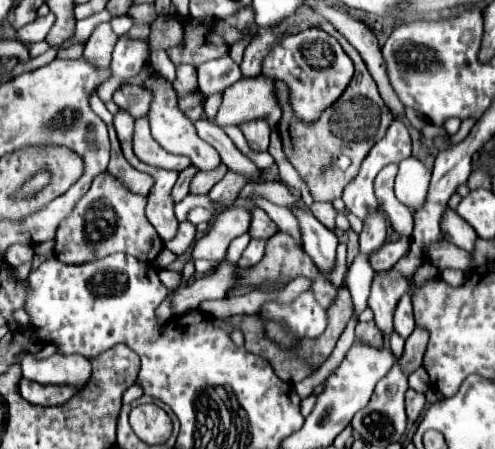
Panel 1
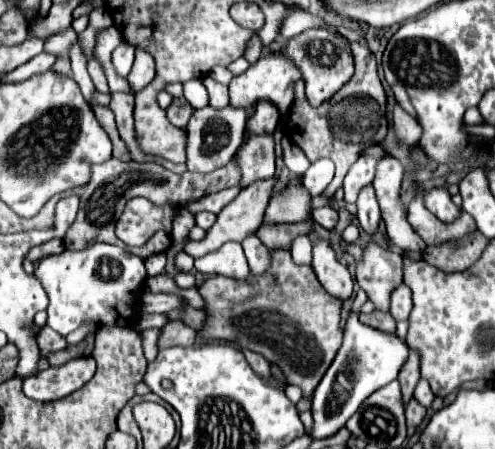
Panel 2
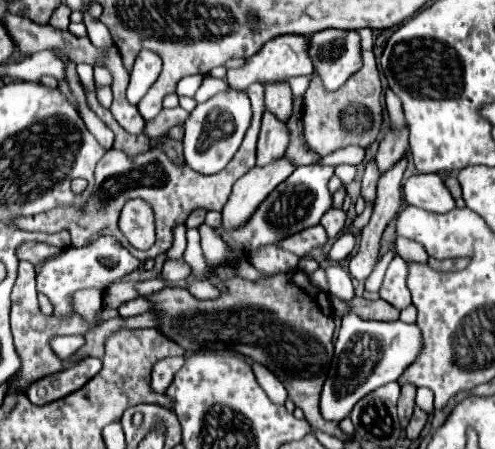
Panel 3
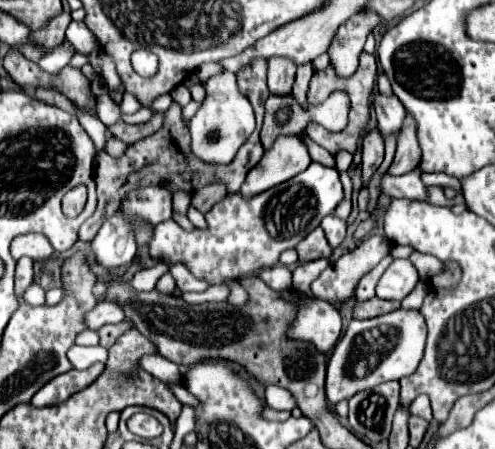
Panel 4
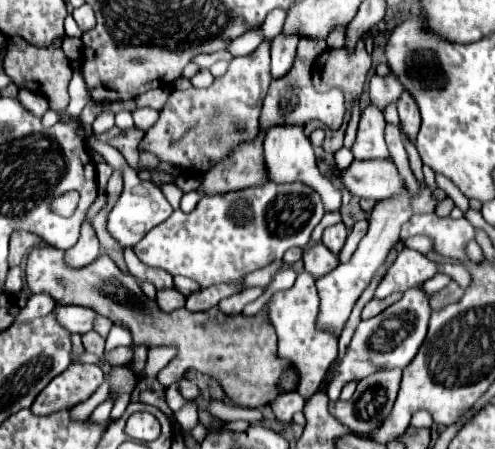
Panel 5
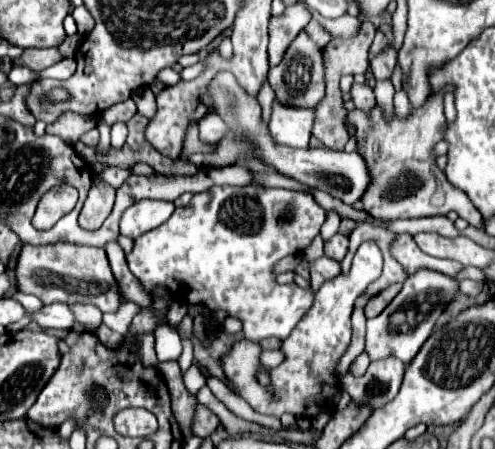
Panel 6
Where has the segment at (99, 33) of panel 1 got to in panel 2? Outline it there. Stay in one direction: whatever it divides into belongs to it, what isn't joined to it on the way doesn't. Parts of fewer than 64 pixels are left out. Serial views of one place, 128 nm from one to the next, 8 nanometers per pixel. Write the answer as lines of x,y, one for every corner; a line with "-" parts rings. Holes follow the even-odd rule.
92,50
92,56
88,58
88,72
90,72
90,78
92,78
94,86
96,86
96,90
98,90
98,92
102,92
102,94
106,94
106,92
108,92
106,74
104,74
104,68
102,68
102,64
96,60
96,56
94,56
94,50

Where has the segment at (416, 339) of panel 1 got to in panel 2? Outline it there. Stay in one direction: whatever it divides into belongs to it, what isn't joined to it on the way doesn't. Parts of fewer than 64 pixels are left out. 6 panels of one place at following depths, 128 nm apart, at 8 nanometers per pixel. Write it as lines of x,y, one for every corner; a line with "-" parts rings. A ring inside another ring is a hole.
410,350
410,356
408,360
404,362
400,374
398,374
398,382
402,386
402,396
404,396
404,402
408,402
412,398
412,392
416,388
416,382
420,378
420,354
418,350

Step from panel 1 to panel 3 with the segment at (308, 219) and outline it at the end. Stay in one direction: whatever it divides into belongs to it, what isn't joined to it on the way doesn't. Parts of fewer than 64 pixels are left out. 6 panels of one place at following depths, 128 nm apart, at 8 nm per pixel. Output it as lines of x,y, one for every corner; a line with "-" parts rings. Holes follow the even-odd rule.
326,266
326,278
328,278
328,294
336,296
342,302
350,302
354,298
354,286
352,286
352,278
350,274
336,266
-
354,312
344,314
342,326
340,326
340,332
336,338
336,354
332,360
332,368
328,372
328,378
324,382
324,390
320,396
322,418
328,422
340,422
340,420
348,418
358,400
362,400
366,394
370,394
372,390
376,390
384,384
396,382
402,376
402,372
408,368
408,364
412,364
412,360
416,360
416,352
420,352
420,330
416,328
416,324
404,324
400,320
396,320
396,322
364,322

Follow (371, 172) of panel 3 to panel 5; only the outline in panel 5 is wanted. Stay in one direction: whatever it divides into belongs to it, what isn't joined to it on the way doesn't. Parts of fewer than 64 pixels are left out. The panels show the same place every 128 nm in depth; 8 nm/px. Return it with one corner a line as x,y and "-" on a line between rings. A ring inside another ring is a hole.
372,104
362,112
358,124
358,136
352,146
352,154
356,160
376,160
376,158
390,158
386,140
384,140
384,114

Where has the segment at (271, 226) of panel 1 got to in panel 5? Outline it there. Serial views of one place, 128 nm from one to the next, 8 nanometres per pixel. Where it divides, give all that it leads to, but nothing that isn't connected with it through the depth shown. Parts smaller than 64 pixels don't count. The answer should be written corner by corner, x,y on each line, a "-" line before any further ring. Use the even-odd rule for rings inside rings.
316,242
312,248
304,250
304,268
314,278
320,278
320,276
332,272
338,264
340,264
338,256
334,252
330,252
322,242

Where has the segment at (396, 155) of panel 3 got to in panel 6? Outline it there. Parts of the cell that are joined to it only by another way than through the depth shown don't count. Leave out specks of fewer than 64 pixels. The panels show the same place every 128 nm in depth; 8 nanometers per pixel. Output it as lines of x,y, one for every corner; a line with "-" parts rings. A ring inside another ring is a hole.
388,48
386,52
382,52
376,58
372,58
370,68
372,68
372,74
374,74
376,82
390,80
392,74
394,74
394,68
396,68
396,50

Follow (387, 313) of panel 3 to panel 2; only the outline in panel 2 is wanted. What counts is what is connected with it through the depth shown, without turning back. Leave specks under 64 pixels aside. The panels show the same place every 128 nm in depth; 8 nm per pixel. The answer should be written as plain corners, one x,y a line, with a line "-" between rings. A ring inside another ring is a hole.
376,310
372,314
360,314
360,322
370,326
370,328
382,330
386,334
396,332
396,322
390,318
390,314
382,314
382,312
376,312

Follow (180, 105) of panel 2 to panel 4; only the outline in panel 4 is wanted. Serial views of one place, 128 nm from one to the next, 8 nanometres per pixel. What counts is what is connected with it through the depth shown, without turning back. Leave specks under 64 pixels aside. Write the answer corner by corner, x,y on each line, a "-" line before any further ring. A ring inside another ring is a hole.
156,112
156,116
152,116
150,122
146,124
138,124
138,126
130,126
130,124
124,124
122,120
116,122
108,132
116,138
120,138
122,142
126,144
132,144
132,142
138,142
140,138
146,138
150,136
152,132
156,132
156,128
162,128
162,120
164,120
164,112

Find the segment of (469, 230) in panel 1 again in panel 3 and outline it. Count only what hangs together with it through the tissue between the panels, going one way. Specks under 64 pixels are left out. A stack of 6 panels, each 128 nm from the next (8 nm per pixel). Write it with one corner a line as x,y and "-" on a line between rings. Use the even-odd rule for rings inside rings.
414,174
408,178
404,184
404,198
416,208
438,214
444,214
456,206
450,190
434,174

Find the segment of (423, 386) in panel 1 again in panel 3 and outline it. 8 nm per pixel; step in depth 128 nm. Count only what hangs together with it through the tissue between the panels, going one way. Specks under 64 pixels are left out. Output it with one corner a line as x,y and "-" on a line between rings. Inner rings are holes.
418,388
416,392
416,406
420,406
424,412
432,412
434,410
434,396
428,388

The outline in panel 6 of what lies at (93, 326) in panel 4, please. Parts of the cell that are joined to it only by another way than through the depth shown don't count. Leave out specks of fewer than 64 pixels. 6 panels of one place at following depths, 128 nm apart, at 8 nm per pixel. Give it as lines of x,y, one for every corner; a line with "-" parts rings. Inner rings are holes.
50,304
50,306
44,306
34,316
34,322
44,328
54,328
54,330
74,330
76,316
68,304

